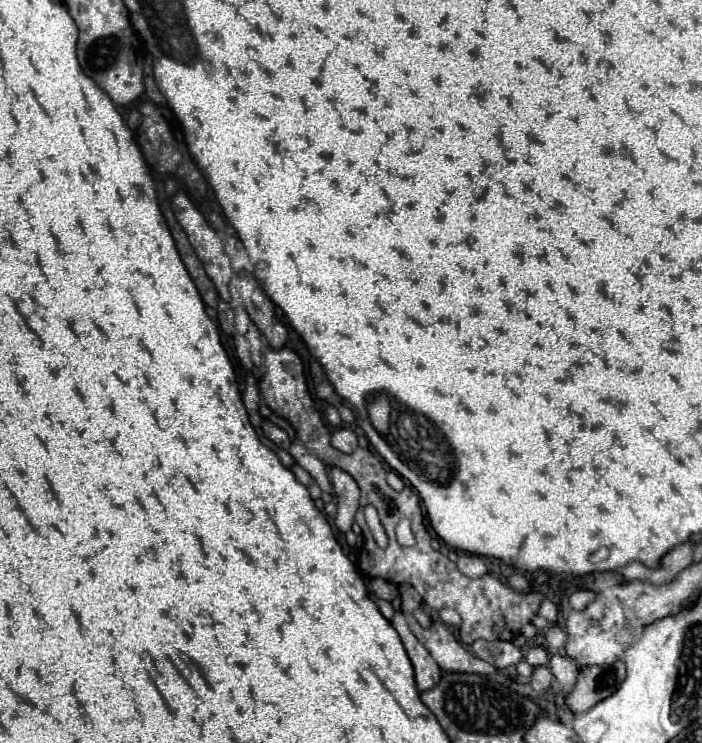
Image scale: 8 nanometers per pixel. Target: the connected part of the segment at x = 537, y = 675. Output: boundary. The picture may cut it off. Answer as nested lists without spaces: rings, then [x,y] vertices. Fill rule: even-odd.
[[[536,666],[530,684],[532,684],[532,688],[534,688],[536,692],[542,692],[542,690],[546,690],[546,688],[552,684],[552,680],[554,680],[554,676],[550,674],[548,666]]]

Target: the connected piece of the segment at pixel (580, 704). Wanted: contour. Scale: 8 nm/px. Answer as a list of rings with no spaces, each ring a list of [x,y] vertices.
[[[622,664],[614,666],[584,666],[576,678],[574,690],[566,696],[566,706],[572,714],[580,714],[608,698],[624,682]]]

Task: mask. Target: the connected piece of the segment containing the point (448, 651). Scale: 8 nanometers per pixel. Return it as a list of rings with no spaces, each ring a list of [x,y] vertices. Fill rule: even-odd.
[[[408,616],[410,630],[422,642],[422,646],[432,654],[436,664],[446,672],[478,672],[490,674],[496,668],[474,656],[464,644],[460,644],[446,624],[436,622],[432,628],[422,628],[412,616]]]

